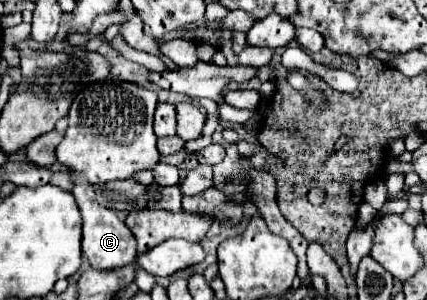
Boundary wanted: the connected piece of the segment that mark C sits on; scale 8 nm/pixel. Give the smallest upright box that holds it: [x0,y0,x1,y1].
[69,172,137,270]

